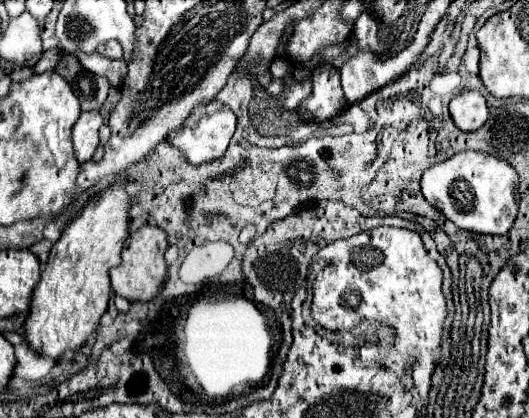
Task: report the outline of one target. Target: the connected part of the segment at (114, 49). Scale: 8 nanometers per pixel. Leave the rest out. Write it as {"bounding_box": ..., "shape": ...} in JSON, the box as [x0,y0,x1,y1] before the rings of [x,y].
{"bounding_box":[98,41,122,59],"shape":[[[108,41],[98,49],[98,53],[108,59],[122,59],[122,45],[118,41]]]}

